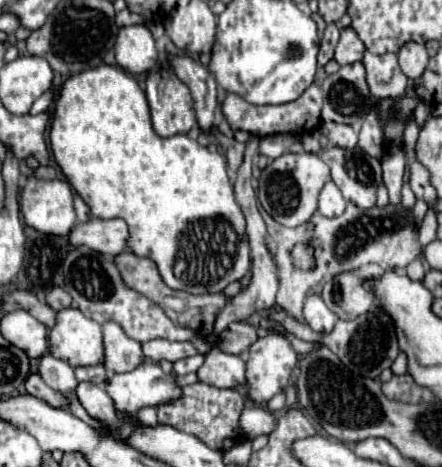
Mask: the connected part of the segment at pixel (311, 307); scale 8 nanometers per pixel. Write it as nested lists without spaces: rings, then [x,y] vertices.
[[[309,295],[305,301],[305,323],[317,331],[317,333],[329,333],[335,327],[335,313],[331,313],[331,309],[327,309],[327,305],[323,303],[323,299],[319,295]]]

